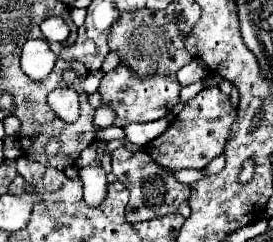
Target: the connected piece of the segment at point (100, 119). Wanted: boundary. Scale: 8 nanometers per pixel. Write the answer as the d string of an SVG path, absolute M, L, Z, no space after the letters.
M101 106L101 108L97 108L97 112L95 112L95 120L93 120L93 124L99 126L99 128L105 128L105 126L113 124L111 118L115 118L115 116L111 114L111 110L107 110L107 106Z

